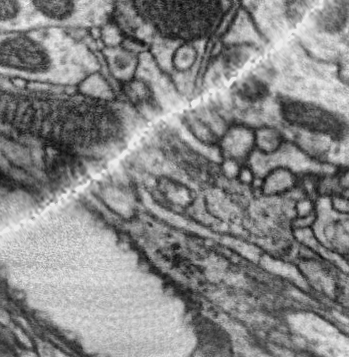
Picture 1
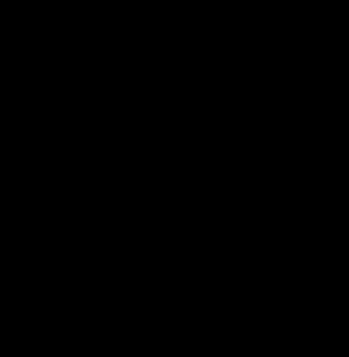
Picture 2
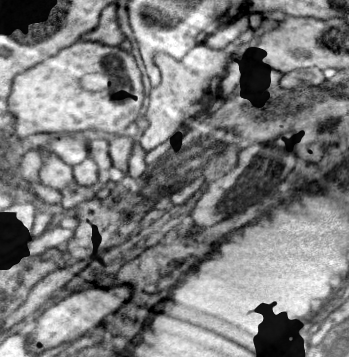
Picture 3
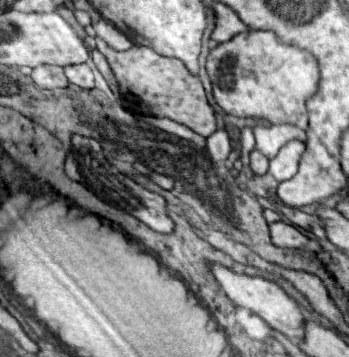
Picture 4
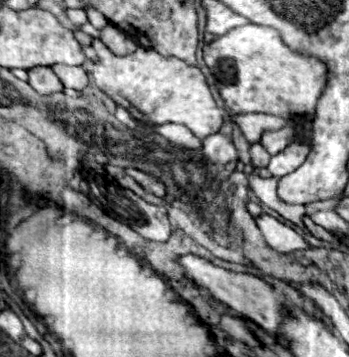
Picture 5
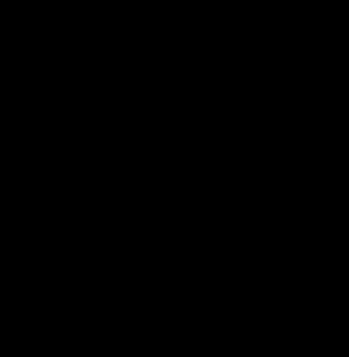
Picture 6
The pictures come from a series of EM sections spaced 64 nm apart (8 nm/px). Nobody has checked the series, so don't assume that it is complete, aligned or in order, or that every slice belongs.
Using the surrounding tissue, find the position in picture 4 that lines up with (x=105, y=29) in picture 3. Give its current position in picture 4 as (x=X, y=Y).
(x=233, y=26)

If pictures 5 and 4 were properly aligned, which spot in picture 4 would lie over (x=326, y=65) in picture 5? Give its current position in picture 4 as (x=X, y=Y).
(x=311, y=58)

